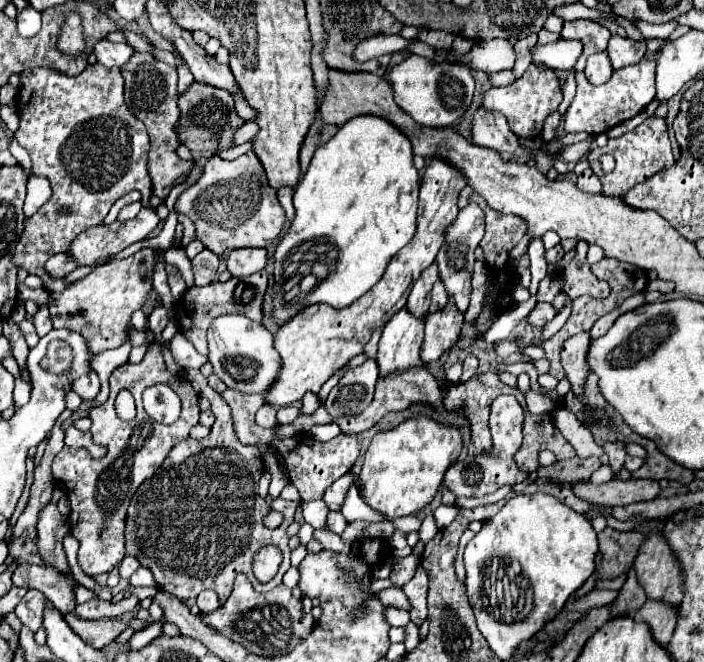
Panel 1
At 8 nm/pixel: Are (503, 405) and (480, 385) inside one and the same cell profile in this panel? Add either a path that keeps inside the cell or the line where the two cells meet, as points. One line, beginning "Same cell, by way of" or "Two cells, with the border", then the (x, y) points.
Two cells, with the border (469, 455), (485, 454), (492, 449), (493, 442), (490, 427), (488, 426), (490, 404), (498, 396), (513, 394), (523, 408)

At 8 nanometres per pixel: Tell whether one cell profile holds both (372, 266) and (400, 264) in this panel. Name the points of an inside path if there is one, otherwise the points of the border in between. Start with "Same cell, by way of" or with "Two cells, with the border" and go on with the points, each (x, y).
Two cells, with the border (339, 310), (353, 305), (355, 301), (358, 301), (358, 298), (369, 293), (376, 285), (376, 282), (382, 279), (390, 260), (416, 234), (417, 213)

